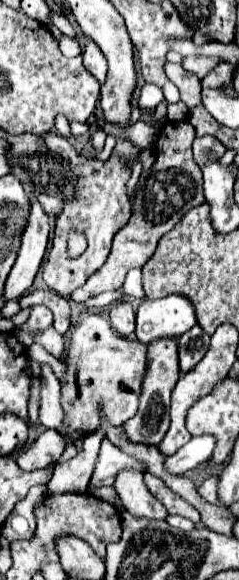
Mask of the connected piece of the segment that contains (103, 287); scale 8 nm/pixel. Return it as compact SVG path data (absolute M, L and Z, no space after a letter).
M187 120L181 123L169 123L161 129L157 139L157 159L151 169L143 171L139 183L133 193L133 213L129 223L115 235L111 253L105 265L87 279L87 283L71 293L71 299L77 303L85 303L89 297L95 297L103 291L113 291L123 287L125 275L133 267L143 267L147 259L155 253L157 241L161 235L169 233L179 219L193 207L205 203L203 199L203 181L197 163L193 161L192 144L195 139L195 129Z

